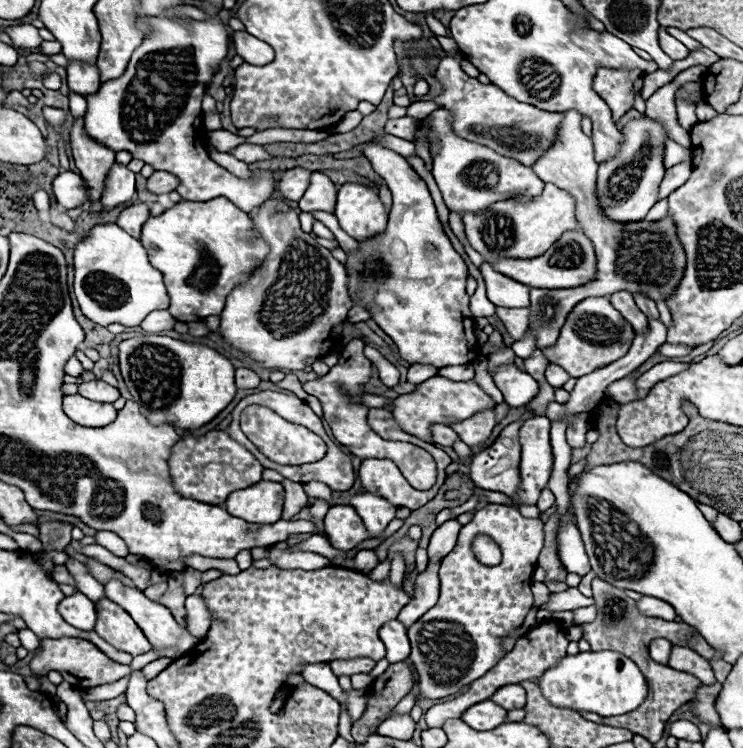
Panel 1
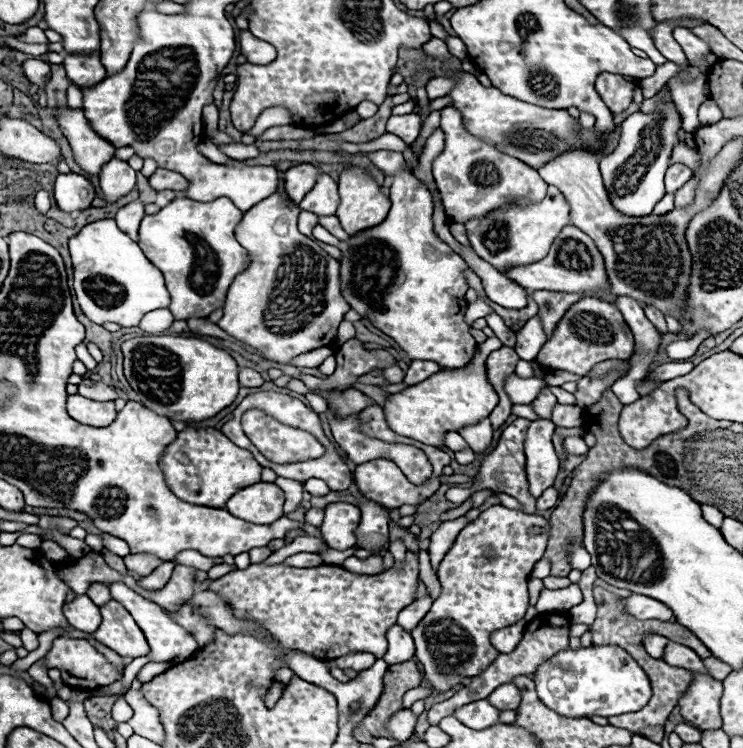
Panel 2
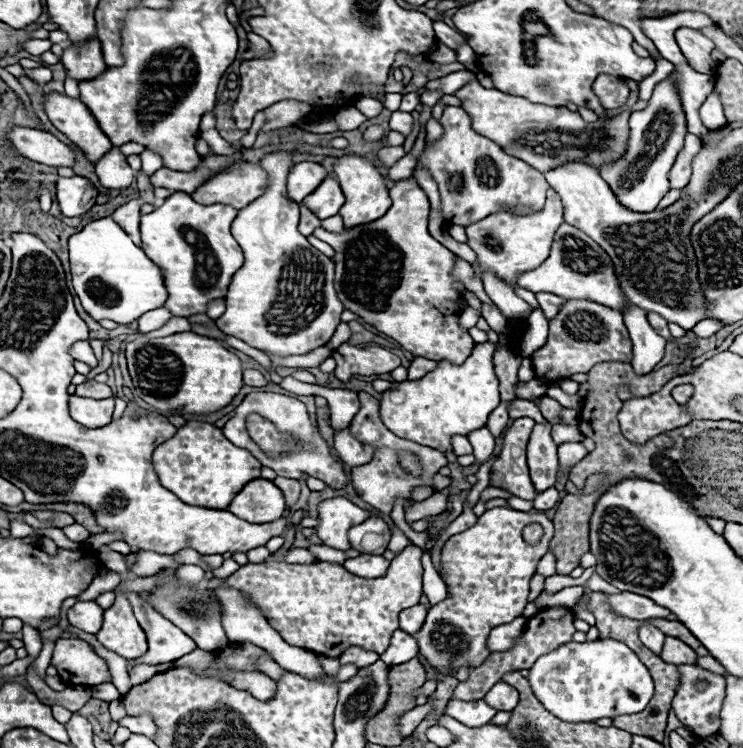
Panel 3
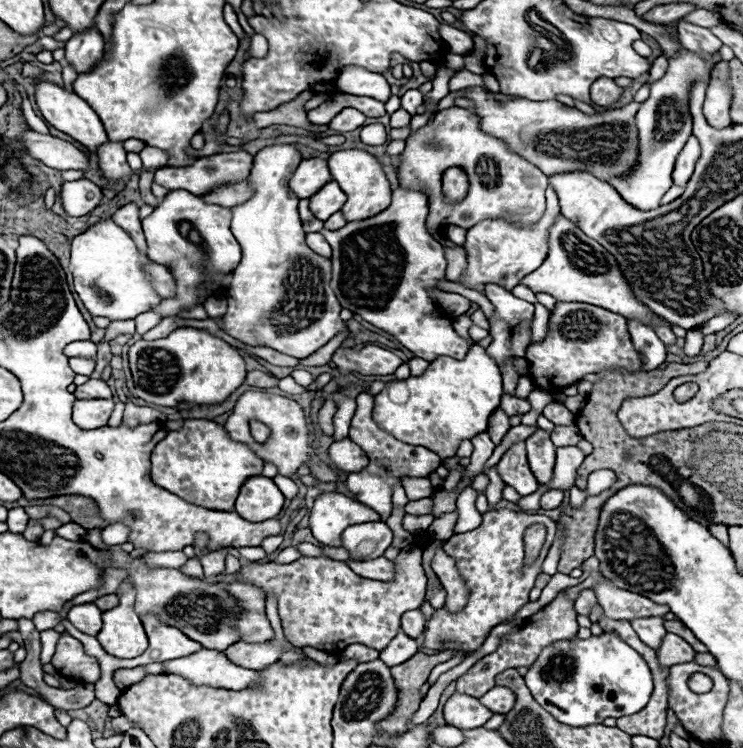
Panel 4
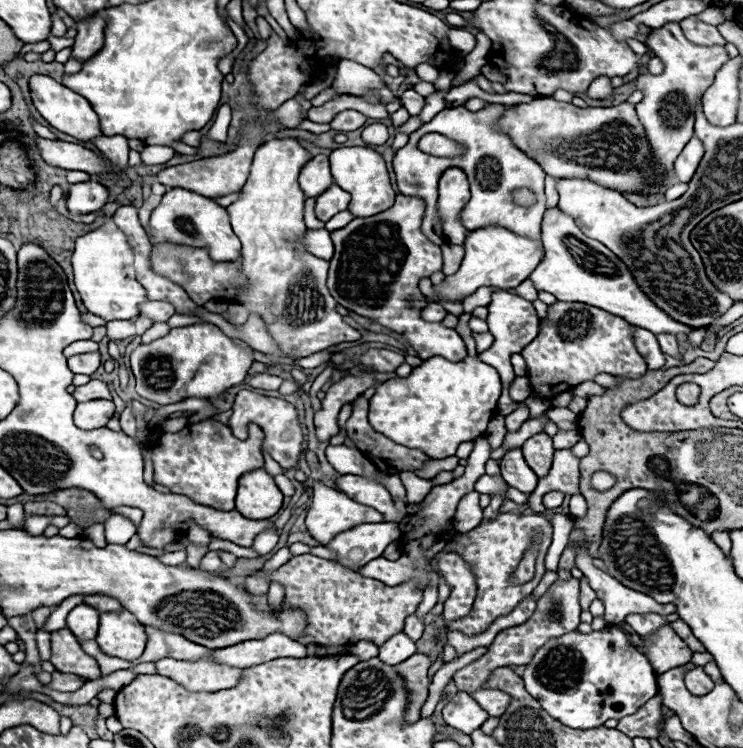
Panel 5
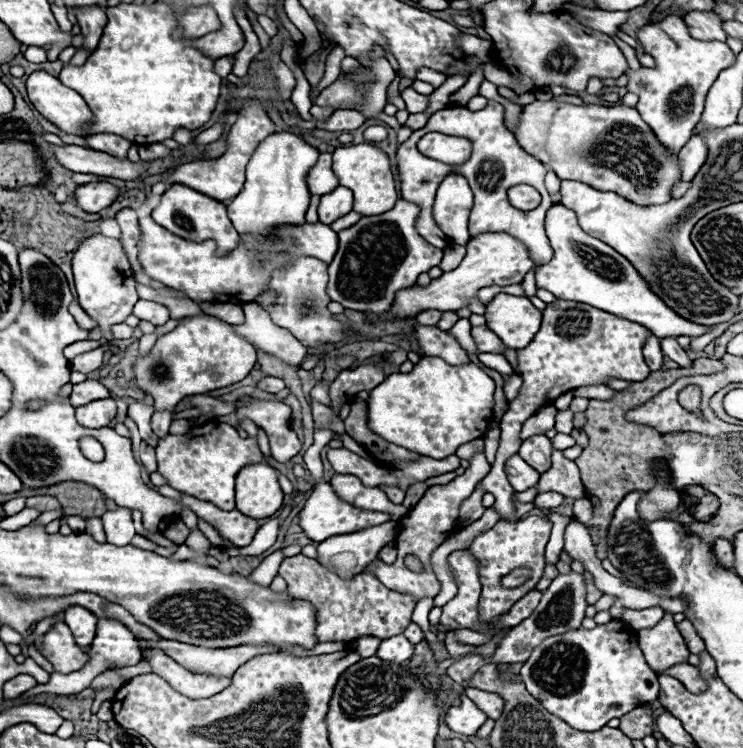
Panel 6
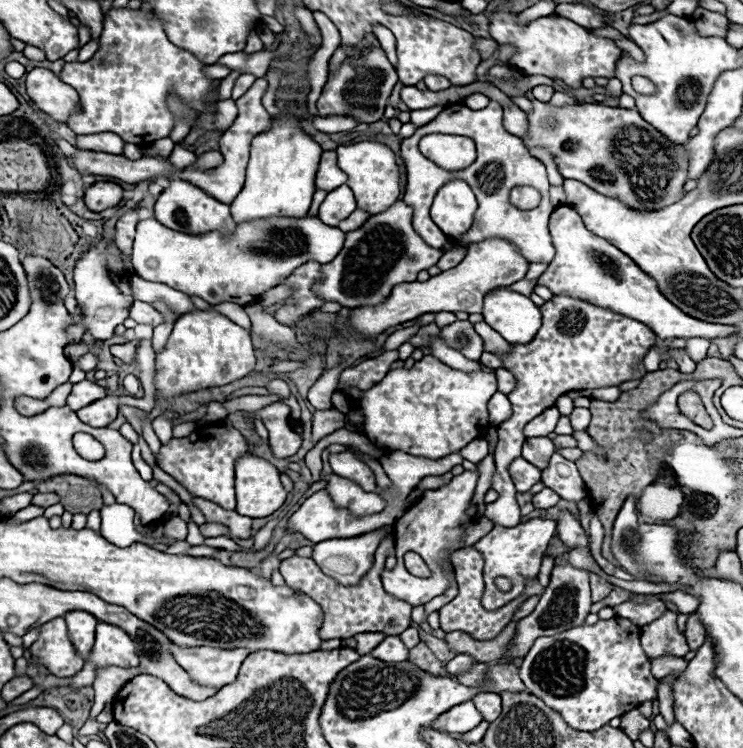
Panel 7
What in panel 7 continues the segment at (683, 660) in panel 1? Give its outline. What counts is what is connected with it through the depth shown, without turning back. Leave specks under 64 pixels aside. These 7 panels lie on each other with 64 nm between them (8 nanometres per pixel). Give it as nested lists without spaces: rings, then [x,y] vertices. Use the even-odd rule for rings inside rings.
[[[670,610],[664,612],[664,616],[658,618],[656,622],[642,626],[640,642],[642,642],[642,648],[648,656],[648,660],[654,660],[654,658],[660,658],[666,654],[684,658],[690,652],[686,646],[686,638],[678,632],[676,614]]]

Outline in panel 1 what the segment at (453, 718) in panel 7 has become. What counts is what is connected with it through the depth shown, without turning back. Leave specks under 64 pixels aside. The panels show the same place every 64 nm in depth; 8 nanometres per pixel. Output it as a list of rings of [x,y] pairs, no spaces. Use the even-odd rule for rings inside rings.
[[[486,700],[466,710],[462,720],[476,730],[492,730],[492,728],[498,728],[500,724],[506,724],[508,722],[506,718],[508,718],[508,710],[504,710],[496,702]]]

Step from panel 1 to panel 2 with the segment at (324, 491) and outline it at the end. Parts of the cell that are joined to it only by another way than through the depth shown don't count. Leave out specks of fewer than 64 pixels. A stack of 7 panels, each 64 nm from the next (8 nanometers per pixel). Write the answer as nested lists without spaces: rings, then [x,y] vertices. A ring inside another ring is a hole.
[[[311,478],[304,483],[304,489],[313,496],[324,496],[330,489],[327,484],[320,479]]]

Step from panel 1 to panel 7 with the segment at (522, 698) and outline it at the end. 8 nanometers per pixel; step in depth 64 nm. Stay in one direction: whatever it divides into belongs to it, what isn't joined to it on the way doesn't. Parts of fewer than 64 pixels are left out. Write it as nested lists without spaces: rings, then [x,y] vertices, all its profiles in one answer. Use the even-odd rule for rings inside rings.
[[[478,692],[472,698],[472,702],[476,704],[476,708],[480,710],[480,714],[484,714],[484,718],[488,722],[494,722],[500,716],[500,712],[502,712],[502,700],[494,692]]]

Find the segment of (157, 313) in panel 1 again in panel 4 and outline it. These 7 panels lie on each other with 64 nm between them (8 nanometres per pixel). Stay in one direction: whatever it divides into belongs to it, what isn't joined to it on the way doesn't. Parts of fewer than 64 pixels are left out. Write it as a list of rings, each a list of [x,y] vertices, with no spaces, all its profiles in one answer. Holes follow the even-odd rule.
[[[144,312],[144,314],[136,316],[136,318],[134,318],[136,332],[138,332],[138,334],[146,334],[146,332],[152,330],[156,324],[160,324],[162,318],[164,318],[164,316],[160,316],[158,312]]]

